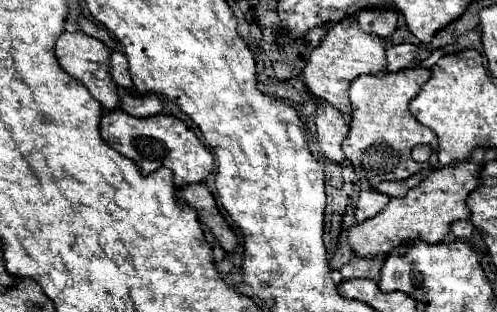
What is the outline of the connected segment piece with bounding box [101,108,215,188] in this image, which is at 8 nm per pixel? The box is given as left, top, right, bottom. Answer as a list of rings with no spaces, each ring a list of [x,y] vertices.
[[[121,108],[111,110],[101,118],[101,138],[117,152],[131,158],[141,168],[143,174],[151,174],[161,166],[173,170],[173,180],[179,188],[187,184],[205,182],[205,178],[213,172],[215,164],[213,154],[201,144],[201,140],[183,120],[169,114],[135,118]]]

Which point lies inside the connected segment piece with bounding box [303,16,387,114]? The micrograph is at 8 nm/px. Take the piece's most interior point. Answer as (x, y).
(346, 52)

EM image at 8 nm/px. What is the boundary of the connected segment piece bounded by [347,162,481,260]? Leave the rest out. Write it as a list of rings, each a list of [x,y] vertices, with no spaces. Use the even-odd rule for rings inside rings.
[[[457,162],[439,170],[433,170],[419,186],[411,188],[403,198],[391,198],[389,204],[377,216],[355,224],[349,228],[347,240],[351,250],[369,260],[375,256],[387,256],[397,250],[405,250],[415,240],[425,240],[429,244],[443,242],[451,232],[451,224],[469,218],[469,208],[465,204],[467,196],[477,188],[481,166],[473,162]]]

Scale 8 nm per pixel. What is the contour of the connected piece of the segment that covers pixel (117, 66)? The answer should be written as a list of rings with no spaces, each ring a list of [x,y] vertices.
[[[113,52],[113,56],[111,56],[111,76],[121,88],[129,90],[133,86],[129,70],[127,70],[127,58],[125,58],[123,52]]]

